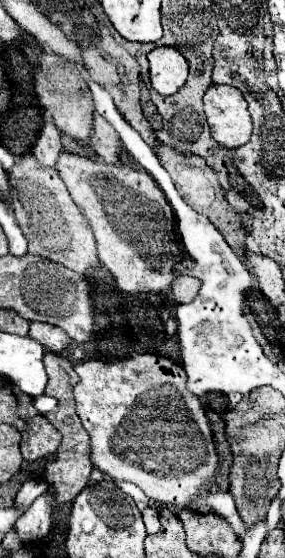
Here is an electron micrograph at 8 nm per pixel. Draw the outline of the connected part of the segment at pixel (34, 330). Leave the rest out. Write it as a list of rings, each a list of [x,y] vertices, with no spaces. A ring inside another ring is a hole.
[[[37,321],[31,323],[29,337],[39,341],[51,353],[61,353],[69,343],[69,337],[67,333],[63,333],[63,329],[55,325],[47,325],[47,323],[37,323]]]

